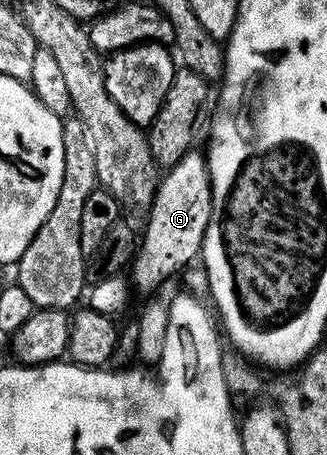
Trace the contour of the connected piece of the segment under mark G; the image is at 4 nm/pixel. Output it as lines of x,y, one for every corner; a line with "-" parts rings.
190,150
175,166
163,173
162,179
156,186
156,197
152,199
151,208
147,209
148,225
142,228
142,238
150,238
156,244
162,244
164,252
172,258
172,262
183,269
192,259
197,259
198,253
204,246
204,231
208,220
212,217
212,179
208,177
208,162
196,150

